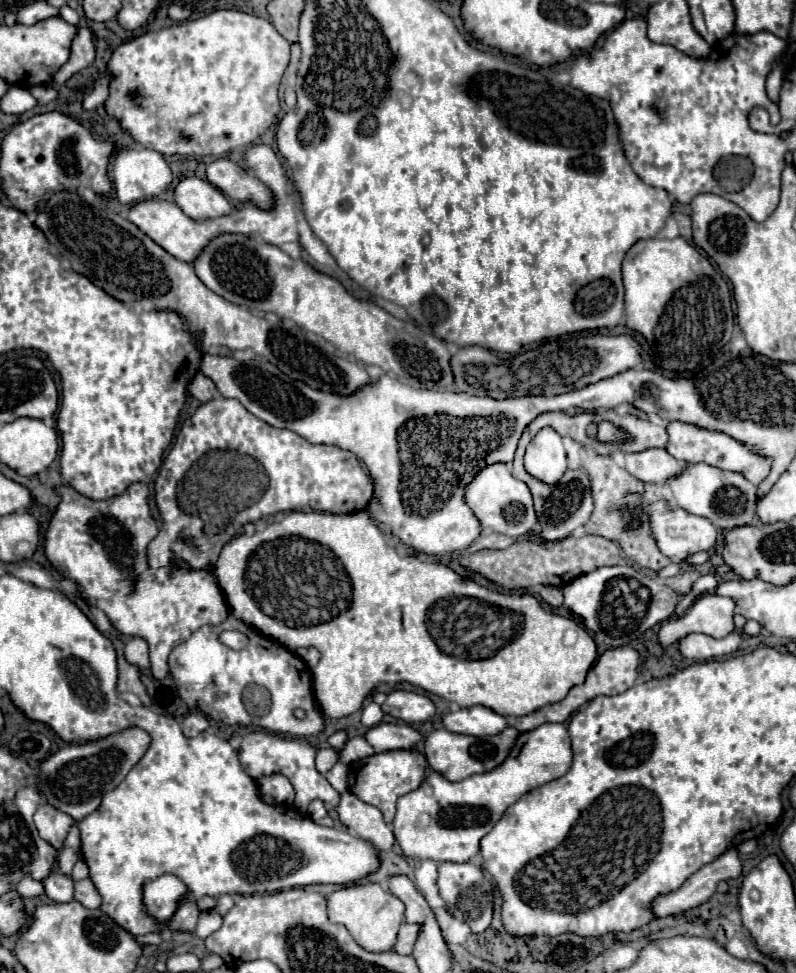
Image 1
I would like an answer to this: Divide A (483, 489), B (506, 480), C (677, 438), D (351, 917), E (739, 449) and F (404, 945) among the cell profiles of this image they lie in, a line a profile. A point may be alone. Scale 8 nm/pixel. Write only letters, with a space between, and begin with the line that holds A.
A B
C E
D
F

